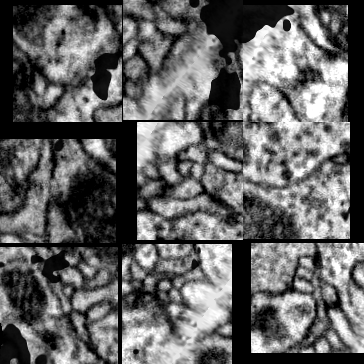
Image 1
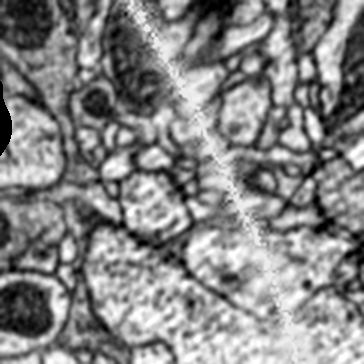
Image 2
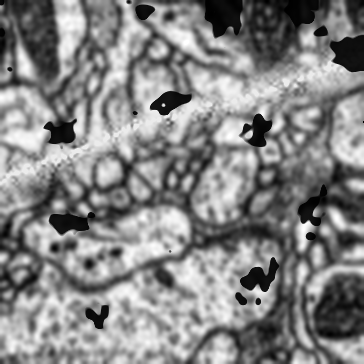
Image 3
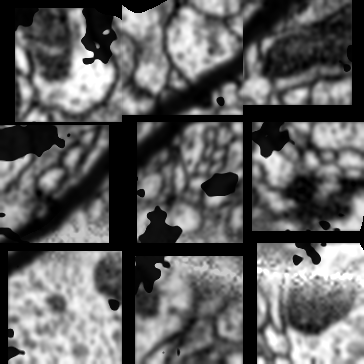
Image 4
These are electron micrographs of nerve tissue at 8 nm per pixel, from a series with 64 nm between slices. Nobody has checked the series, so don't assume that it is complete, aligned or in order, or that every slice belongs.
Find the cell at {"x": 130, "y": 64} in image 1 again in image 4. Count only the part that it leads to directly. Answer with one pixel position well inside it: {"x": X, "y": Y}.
{"x": 174, "y": 82}

